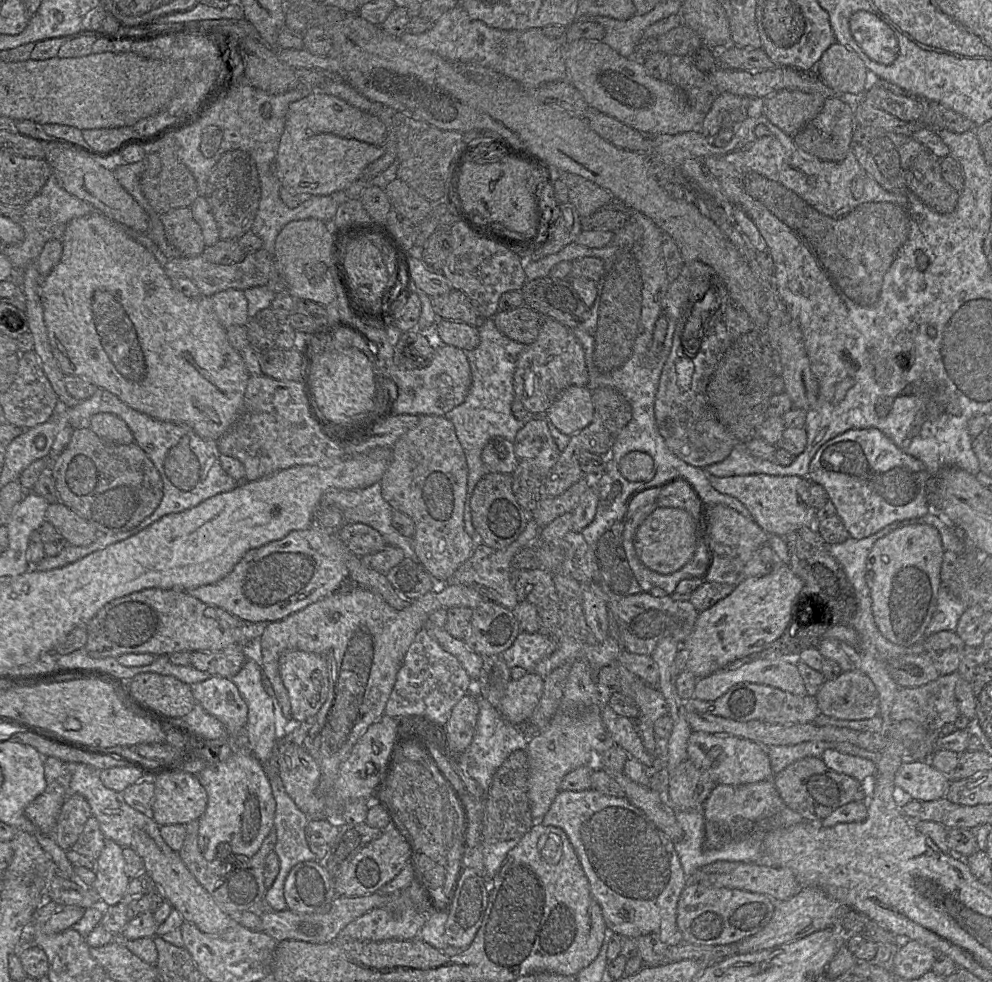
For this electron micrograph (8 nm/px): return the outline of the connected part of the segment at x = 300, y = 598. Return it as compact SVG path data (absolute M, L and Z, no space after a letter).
M311 526L249 550L220 581L185 591L245 621L280 621L348 584L346 560L349 552L336 530Z

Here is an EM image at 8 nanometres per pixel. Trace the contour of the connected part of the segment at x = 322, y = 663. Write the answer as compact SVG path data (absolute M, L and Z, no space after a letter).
M293 650L279 659L279 672L291 704L291 719L303 722L315 716L328 697L329 674L325 658L316 653Z

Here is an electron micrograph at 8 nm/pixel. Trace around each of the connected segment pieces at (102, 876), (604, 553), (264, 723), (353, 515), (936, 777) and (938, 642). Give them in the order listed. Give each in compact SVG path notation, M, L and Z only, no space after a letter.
M104 839L104 847L91 869L96 875L92 887L108 906L127 899L130 878L124 872L124 865L122 847L111 839Z
M623 522L615 523L593 544L593 556L597 565L597 582L602 589L606 589L609 596L613 594L621 598L643 592L635 579L626 559L622 546Z
M247 658L242 669L231 678L248 706L245 725L249 748L258 760L269 759L277 742L275 705L263 686L262 668Z
M377 482L363 489L328 489L320 500L320 506L335 506L343 515L345 524L362 523L377 530L387 545L400 548L405 558L418 561L416 553L412 547L411 539L403 536L392 524L393 508L382 497L382 486Z
M906 760L897 770L894 783L912 799L933 801L945 797L951 781L929 761Z
M940 631L923 639L924 652L931 658L939 676L957 672L966 645L955 631Z

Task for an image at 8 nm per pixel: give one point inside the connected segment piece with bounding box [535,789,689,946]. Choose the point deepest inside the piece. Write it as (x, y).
(634, 873)

